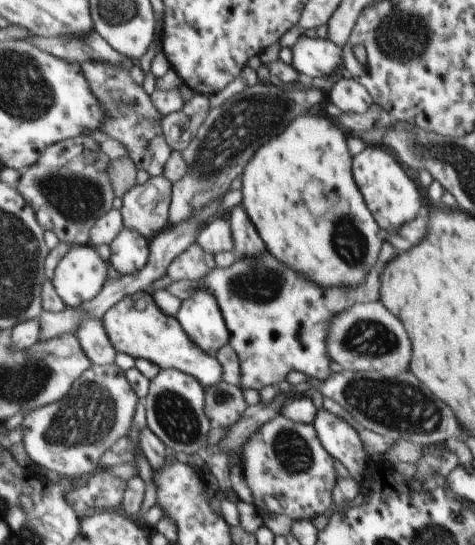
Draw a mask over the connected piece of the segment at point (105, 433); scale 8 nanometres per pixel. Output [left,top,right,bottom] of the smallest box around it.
[22,364,138,478]

